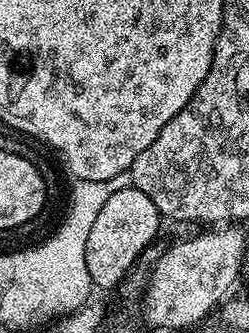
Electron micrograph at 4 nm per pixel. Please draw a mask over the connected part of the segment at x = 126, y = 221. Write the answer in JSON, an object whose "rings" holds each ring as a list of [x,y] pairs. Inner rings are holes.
{"rings":[[[130,185],[122,192],[114,192],[90,224],[90,236],[86,236],[86,272],[90,272],[93,287],[108,290],[111,286],[119,287],[129,274],[132,266],[143,259],[144,251],[153,245],[156,233],[160,230],[162,215],[154,208],[154,200],[146,196],[138,187]]]}

